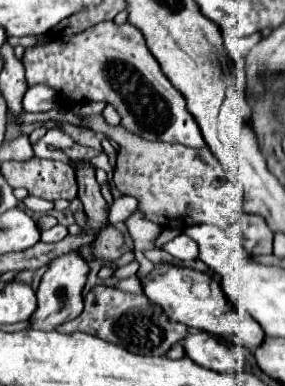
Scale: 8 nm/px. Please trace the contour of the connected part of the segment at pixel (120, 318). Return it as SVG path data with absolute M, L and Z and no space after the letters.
M96 285L92 291L88 291L88 295L84 297L84 311L76 319L66 321L56 329L62 333L84 331L90 335L98 335L100 339L120 345L138 355L166 355L168 349L176 341L184 339L188 331L186 325L172 323L164 309L154 305L146 295L132 295L106 285Z

